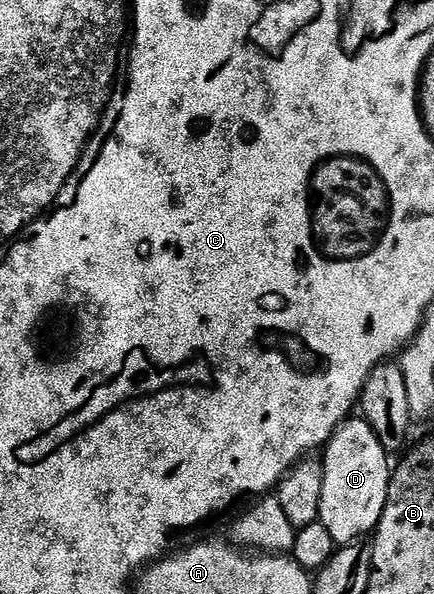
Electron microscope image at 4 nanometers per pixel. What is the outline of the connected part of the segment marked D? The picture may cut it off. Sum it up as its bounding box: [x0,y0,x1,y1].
[318,418,392,546]

